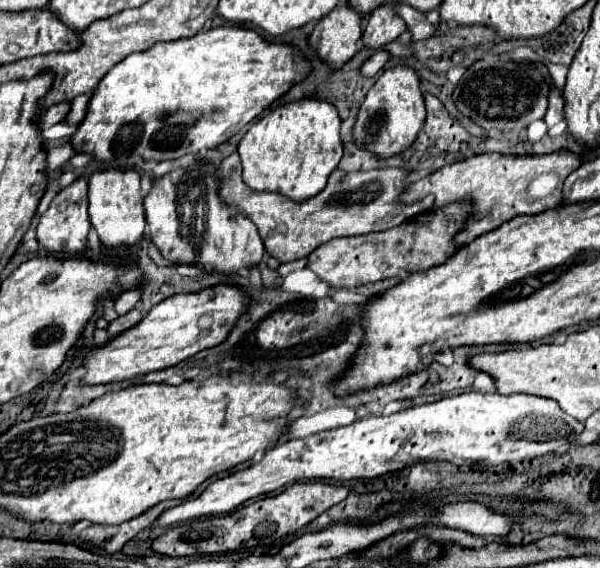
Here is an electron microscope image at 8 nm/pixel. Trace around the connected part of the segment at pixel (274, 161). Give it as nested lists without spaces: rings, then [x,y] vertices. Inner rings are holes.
[[[297,100],[287,102],[259,118],[239,142],[239,156],[243,164],[243,182],[259,192],[281,192],[295,202],[303,202],[325,188],[329,174],[337,168],[343,156],[343,144],[339,134],[337,108],[325,100]]]

